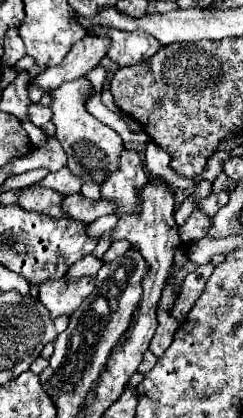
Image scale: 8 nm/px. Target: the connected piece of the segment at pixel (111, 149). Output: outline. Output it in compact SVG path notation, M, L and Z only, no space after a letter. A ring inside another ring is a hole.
M86 78L66 82L58 90L52 90L50 94L54 96L54 102L50 104L52 110L52 122L56 126L56 138L62 144L64 152L68 154L68 168L74 176L78 176L82 182L94 182L94 184L104 184L108 174L116 172L120 166L120 154L124 150L122 138L102 124L98 118L94 118L86 106L84 106L84 94L90 90L90 82Z

